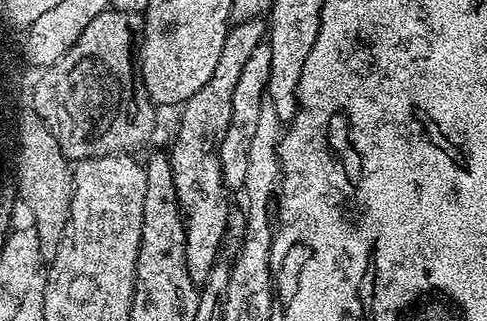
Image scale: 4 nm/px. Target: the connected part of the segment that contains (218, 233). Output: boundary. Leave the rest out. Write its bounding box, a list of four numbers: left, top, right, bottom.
[169,18,269,284]

